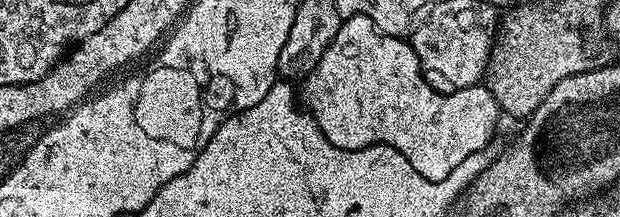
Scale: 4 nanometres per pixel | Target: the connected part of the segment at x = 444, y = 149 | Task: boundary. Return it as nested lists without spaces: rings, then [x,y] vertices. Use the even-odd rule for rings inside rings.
[[[367,16],[343,19],[339,33],[324,50],[319,64],[304,77],[304,82],[311,104],[310,115],[318,113],[320,130],[332,146],[340,146],[344,150],[370,150],[379,144],[387,144],[404,154],[415,170],[429,180],[448,178],[448,174],[452,174],[464,158],[487,151],[500,117],[496,98],[492,98],[485,83],[437,92],[433,88],[435,85],[424,75],[409,39],[384,34]]]

